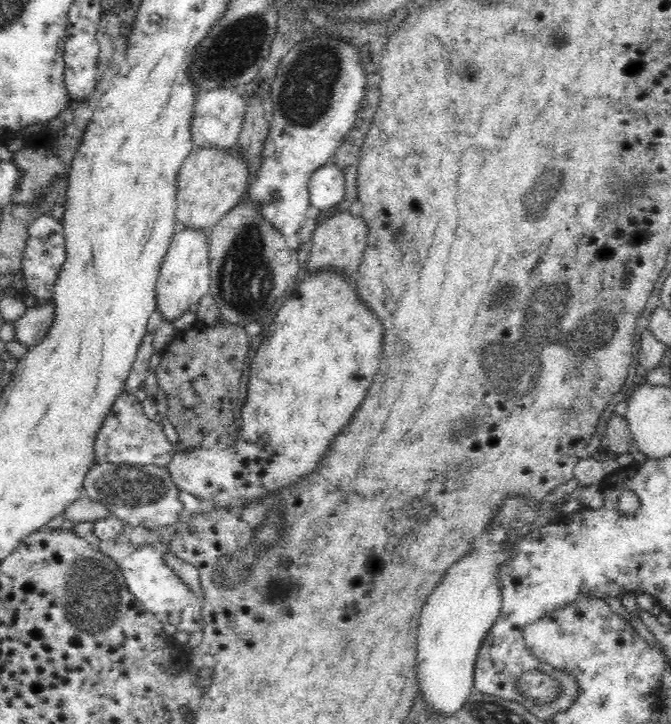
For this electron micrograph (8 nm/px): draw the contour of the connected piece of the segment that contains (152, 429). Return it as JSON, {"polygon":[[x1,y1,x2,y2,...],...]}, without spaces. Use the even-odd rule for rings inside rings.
{"polygon":[[124,387,96,433,94,452,95,463,153,465,166,468,176,451,174,445,166,439,162,424,150,420,144,414,140,400]]}

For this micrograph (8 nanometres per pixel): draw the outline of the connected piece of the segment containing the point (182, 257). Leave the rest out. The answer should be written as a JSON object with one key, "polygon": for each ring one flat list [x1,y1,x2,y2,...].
{"polygon":[[177,225,166,256,161,262,157,280,157,309,164,316,164,320,172,323,190,304,198,303,202,296,209,294,209,237,208,230]]}

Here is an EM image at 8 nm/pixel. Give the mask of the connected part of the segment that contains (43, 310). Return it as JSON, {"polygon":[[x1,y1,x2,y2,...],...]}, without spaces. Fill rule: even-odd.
{"polygon":[[43,300,38,307,29,305,27,311,15,322,16,339,26,347,42,342,55,320,54,301]]}

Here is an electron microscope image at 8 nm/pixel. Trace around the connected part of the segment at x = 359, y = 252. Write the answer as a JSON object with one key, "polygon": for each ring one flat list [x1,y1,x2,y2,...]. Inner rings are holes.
{"polygon":[[342,211,325,218,317,224,313,231,313,245,308,260,310,269,336,269,340,273,346,273,348,278,354,275,360,266,364,256,368,240,368,223,362,215,356,215,350,211]]}

